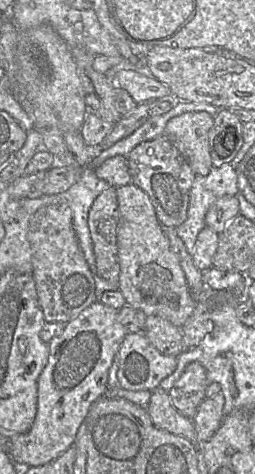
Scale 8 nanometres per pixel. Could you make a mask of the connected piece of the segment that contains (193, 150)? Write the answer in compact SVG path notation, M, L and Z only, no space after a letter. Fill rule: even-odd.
M204 111L186 112L168 121L164 135L176 146L196 176L207 176L213 168L210 155L209 131L214 118Z

